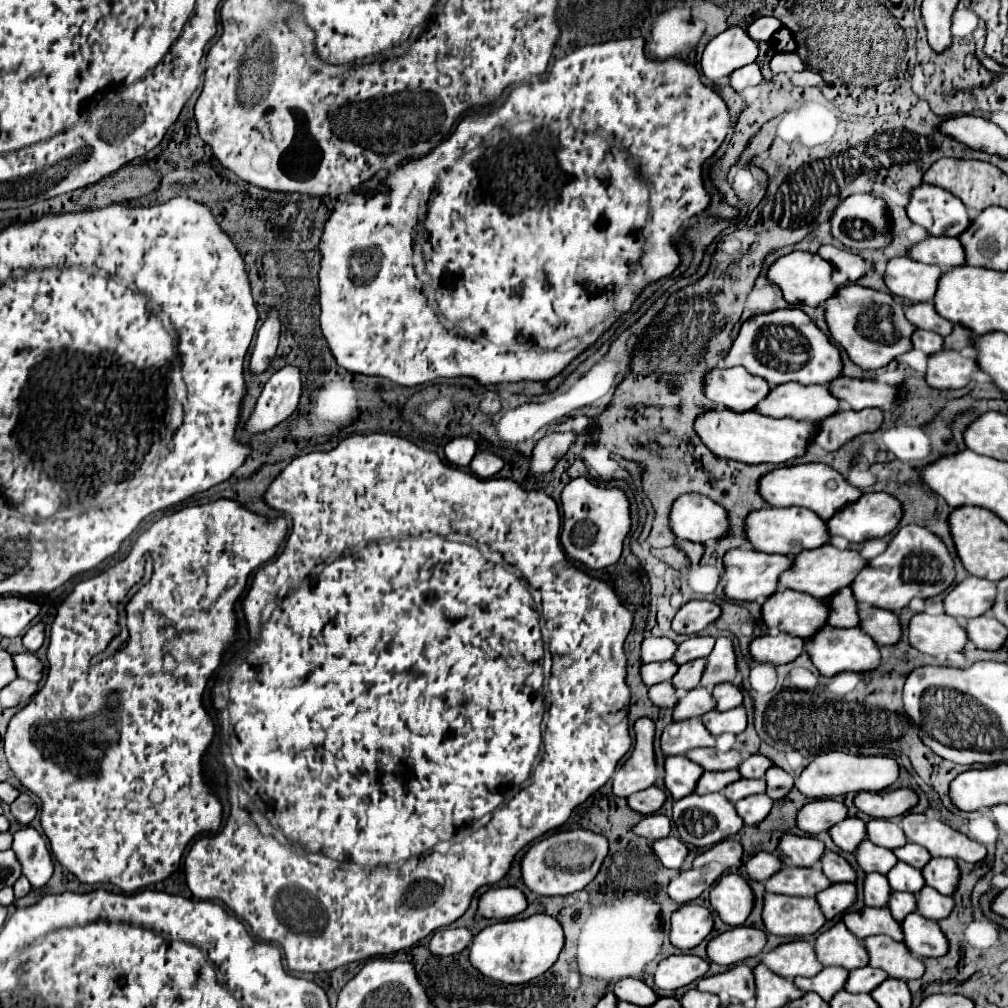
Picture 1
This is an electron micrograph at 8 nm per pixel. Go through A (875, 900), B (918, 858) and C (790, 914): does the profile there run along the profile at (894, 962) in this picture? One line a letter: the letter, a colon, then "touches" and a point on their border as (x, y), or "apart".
A: apart
B: apart
C: apart

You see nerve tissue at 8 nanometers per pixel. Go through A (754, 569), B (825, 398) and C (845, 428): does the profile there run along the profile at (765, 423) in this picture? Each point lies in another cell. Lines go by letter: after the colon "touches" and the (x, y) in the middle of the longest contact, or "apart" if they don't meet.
A: apart
B: touches (784, 416)
C: touches (811, 434)

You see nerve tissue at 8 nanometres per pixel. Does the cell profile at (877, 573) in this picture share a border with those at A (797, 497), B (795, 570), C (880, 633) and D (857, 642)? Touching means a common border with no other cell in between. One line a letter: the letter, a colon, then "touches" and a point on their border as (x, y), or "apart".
A: apart
B: touches (858, 573)
C: touches (876, 606)
D: apart

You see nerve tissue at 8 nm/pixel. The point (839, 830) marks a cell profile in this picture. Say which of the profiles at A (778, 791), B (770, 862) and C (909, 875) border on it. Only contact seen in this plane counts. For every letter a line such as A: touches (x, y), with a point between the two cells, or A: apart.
A: apart
B: apart
C: apart

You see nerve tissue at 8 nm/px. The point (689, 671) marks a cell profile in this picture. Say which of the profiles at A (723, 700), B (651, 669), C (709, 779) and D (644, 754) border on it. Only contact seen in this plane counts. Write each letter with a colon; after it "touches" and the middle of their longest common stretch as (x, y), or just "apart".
A: apart
B: touches (674, 673)
C: apart
D: apart

